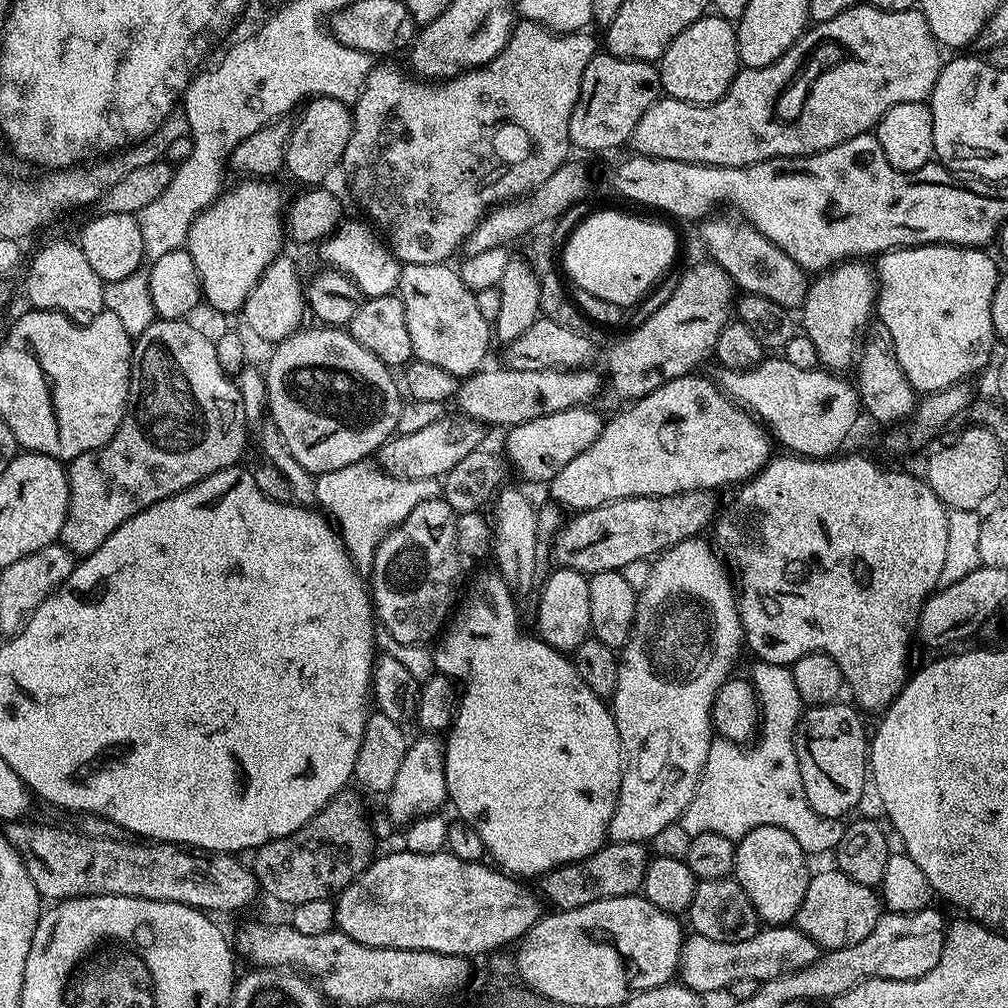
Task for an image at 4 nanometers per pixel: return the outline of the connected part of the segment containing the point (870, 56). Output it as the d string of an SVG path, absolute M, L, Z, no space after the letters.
M857 3L842 14L830 18L830 22L813 23L797 40L796 45L790 50L786 50L786 54L782 54L782 58L778 58L774 63L768 64L764 68L741 67L732 79L732 85L728 87L727 94L713 104L688 104L685 100L671 98L657 100L650 106L650 110L646 110L646 114L642 114L638 126L632 134L631 147L636 147L633 149L639 155L650 156L654 160L677 160L683 164L707 164L710 168L747 168L749 164L757 164L763 160L775 160L777 156L813 156L815 152L830 150L850 138L871 133L878 121L886 114L886 110L890 110L902 102L927 101L932 95L942 67L942 59L940 60L942 48L936 43L924 13L919 10L883 12L873 8L871 3L859 4Z

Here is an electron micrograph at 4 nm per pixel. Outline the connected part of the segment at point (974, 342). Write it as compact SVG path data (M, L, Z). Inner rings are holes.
M925 244L919 248L893 248L892 251L883 253L875 261L875 264L877 264L876 268L874 264L874 276L878 281L878 287L874 292L874 312L878 317L879 323L884 324L886 330L890 330L890 338L894 342L894 354L898 358L898 366L906 374L906 378L917 393L937 392L943 388L950 387L951 384L961 383L968 378L966 376L972 375L979 368L986 367L988 359L992 356L992 344L995 345L997 343L997 338L996 331L992 325L990 306L994 298L998 271L996 272L995 262L984 252L987 251L980 248L961 248L946 244Z

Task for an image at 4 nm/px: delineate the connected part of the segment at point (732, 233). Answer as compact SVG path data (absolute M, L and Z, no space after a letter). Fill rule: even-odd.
M712 220L704 228L704 244L713 261L732 279L737 289L753 296L770 298L770 302L778 302L778 306L789 310L801 307L808 293L809 273L794 262L774 242L770 242L758 230L749 224L732 220Z

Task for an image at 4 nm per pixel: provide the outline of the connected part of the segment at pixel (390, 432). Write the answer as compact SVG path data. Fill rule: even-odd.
M340 326L315 327L305 327L303 330L297 330L291 336L286 337L285 340L281 340L275 345L276 353L269 358L268 372L266 371L266 408L270 414L272 411L272 416L270 416L271 423L278 426L286 446L290 446L290 454L294 454L294 458L298 458L298 462L302 462L302 466L306 471L319 474L329 472L330 470L342 470L342 466L350 466L354 462L367 460L373 454L379 453L382 445L397 435L398 414L402 414L402 406L405 401L400 397L400 392L402 396L401 387L398 385L398 382L398 387L396 386L396 382L391 374L393 371L389 368L389 365L383 364L378 358L374 358L374 354L370 354L370 350L366 350L366 346L358 346L358 342L354 342L354 338L347 330Z

